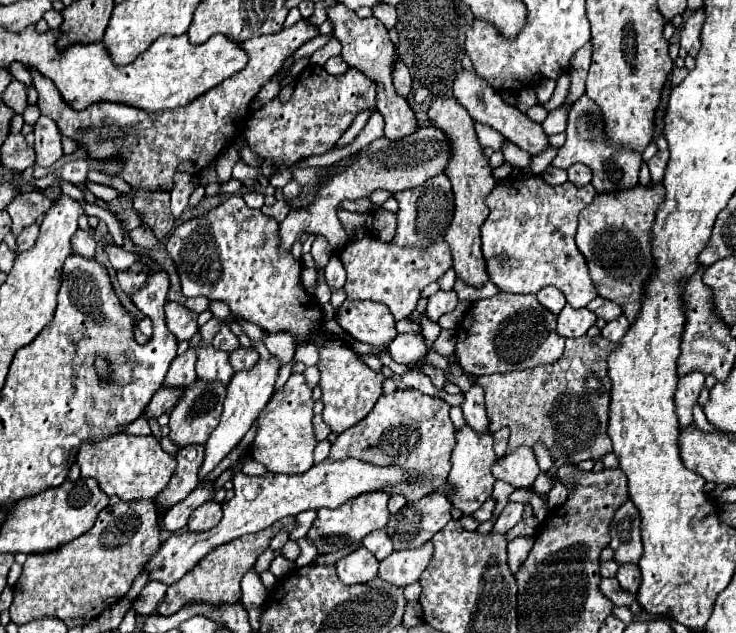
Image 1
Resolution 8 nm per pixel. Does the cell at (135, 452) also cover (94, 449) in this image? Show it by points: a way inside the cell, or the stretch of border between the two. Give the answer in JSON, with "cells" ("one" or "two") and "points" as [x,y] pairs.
{"cells":"one","points":[[129,455]]}

